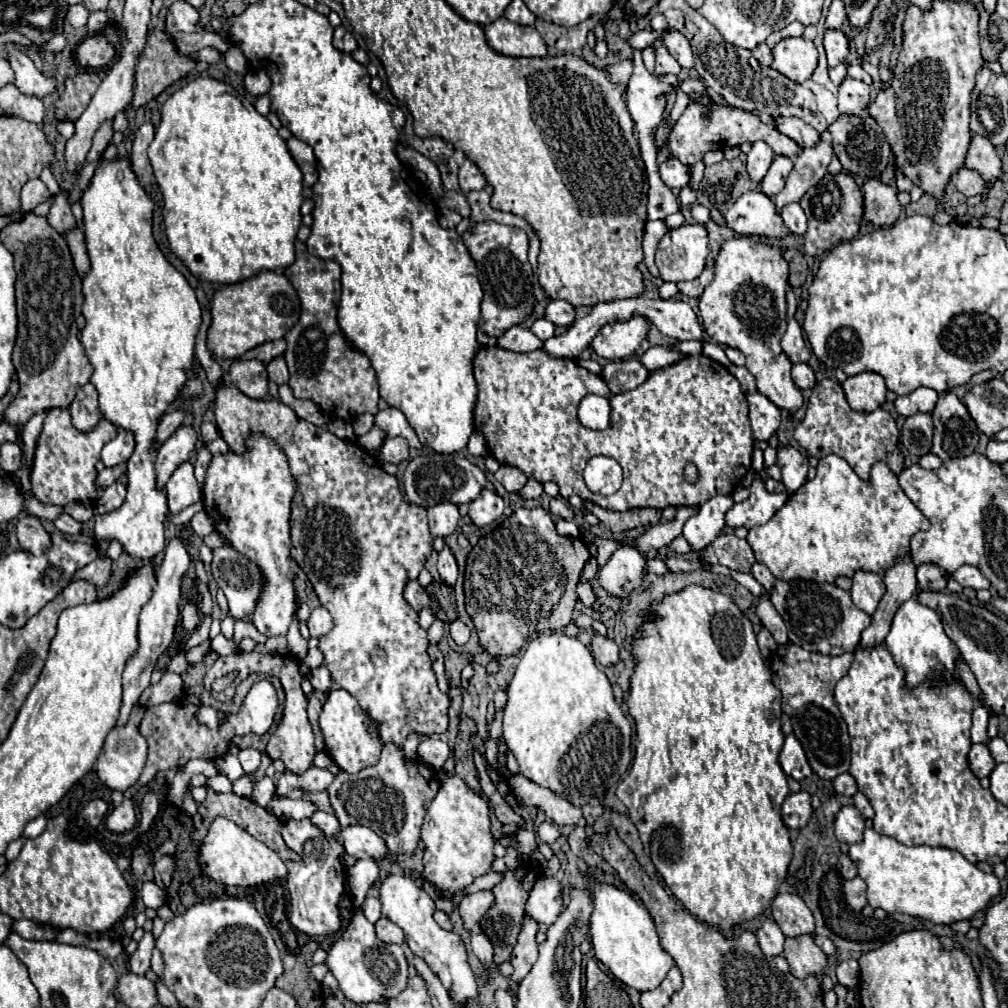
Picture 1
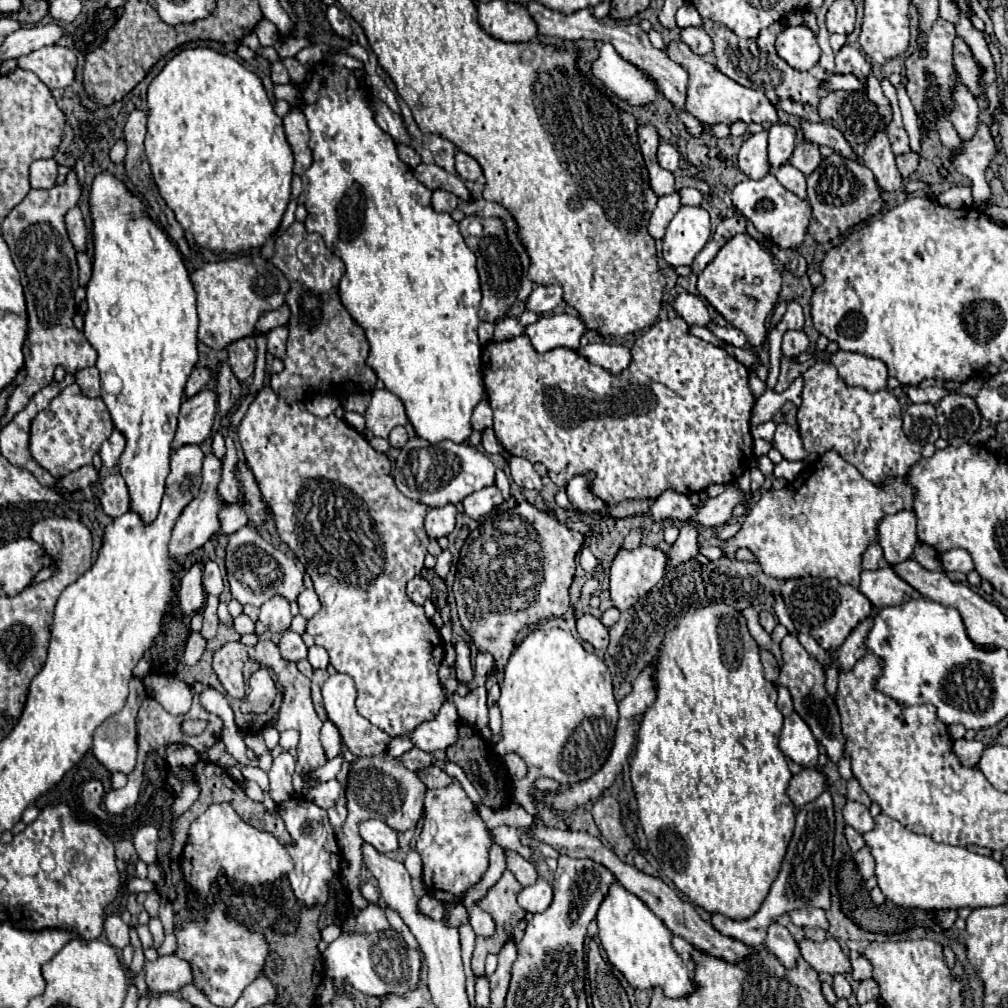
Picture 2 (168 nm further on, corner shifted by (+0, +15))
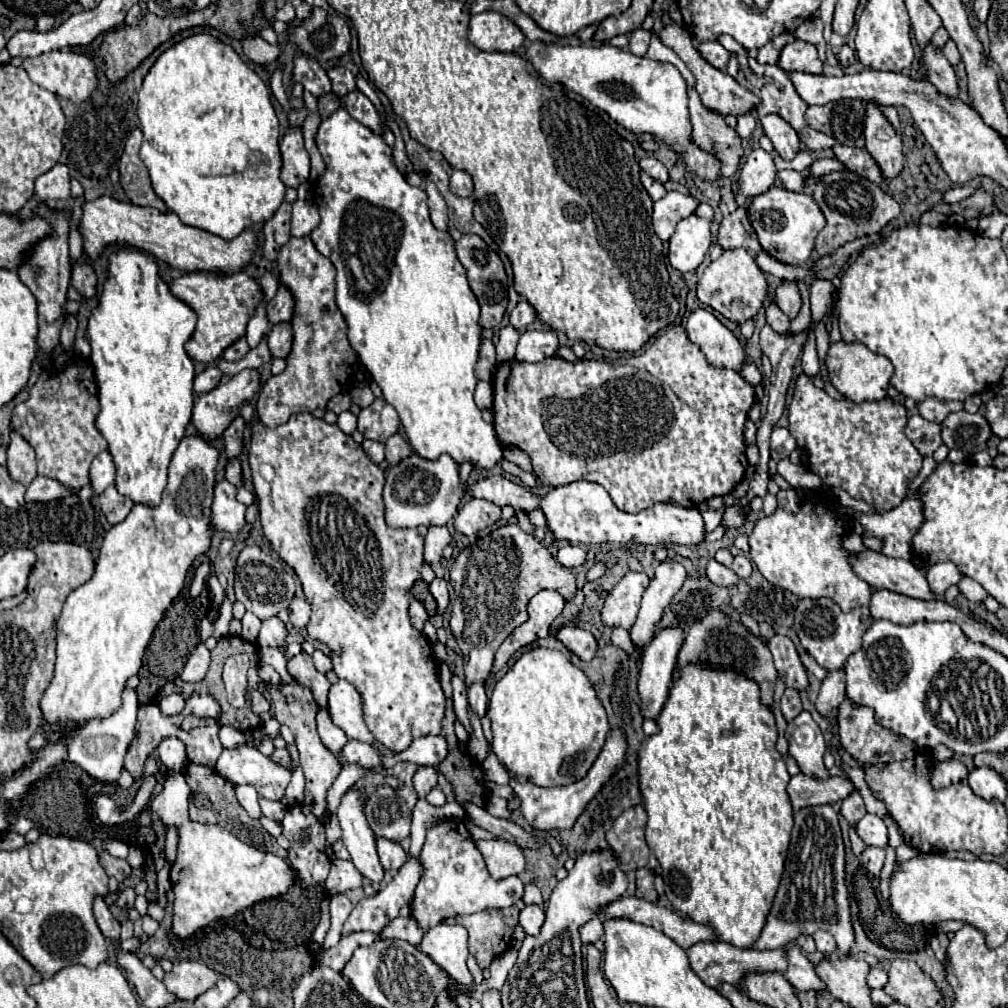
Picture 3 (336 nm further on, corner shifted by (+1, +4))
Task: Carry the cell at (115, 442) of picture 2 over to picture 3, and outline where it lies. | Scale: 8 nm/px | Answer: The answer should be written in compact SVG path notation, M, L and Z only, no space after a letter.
M103 451L93 459L91 469L89 469L89 479L91 479L91 489L95 495L101 495L105 491L105 487L113 485L115 465L113 465L109 451Z

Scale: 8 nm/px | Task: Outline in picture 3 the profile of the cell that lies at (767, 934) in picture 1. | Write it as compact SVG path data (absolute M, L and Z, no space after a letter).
M795 943L783 947L783 951L787 951L787 961L789 961L789 967L783 975L797 991L815 991L815 993L827 991L827 985L815 973L813 963L801 953L801 949Z

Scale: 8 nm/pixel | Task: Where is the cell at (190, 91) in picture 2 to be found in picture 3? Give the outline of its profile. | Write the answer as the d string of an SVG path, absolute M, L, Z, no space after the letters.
M195 33L179 43L175 43L173 47L169 47L167 51L163 51L157 61L153 63L153 67L149 69L149 73L143 79L143 85L139 89L139 103L137 103L137 117L141 123L141 131L143 131L143 145L139 151L141 161L145 163L153 189L155 193L165 201L165 205L175 211L181 219L181 223L185 225L193 225L199 227L203 231L209 231L213 235L219 235L227 241L235 239L245 227L251 227L255 223L263 223L267 221L283 203L285 199L285 185L279 179L279 167L281 167L281 159L279 159L279 121L275 115L275 109L269 101L269 91L265 87L265 83L261 81L261 77L235 53L235 49L227 43L223 43L221 39L207 35L207 33Z

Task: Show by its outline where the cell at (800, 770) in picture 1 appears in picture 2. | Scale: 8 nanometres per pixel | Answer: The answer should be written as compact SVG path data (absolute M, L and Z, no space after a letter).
M796 712L784 718L784 728L780 732L780 750L802 768L814 768L818 764L818 744L810 728L804 724L804 720L800 720Z

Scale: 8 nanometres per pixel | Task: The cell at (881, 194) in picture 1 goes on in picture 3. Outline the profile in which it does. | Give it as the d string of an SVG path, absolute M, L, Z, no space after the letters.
M869 101L865 111L865 147L871 151L871 157L879 163L887 181L897 177L903 169L903 141L889 119L881 113L881 105Z

